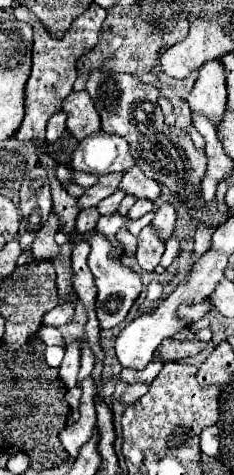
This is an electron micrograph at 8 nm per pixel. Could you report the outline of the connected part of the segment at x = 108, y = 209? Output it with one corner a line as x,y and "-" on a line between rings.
117,188
111,196
107,196
105,200
101,200
101,202
97,204
99,214
101,214
101,216
113,216
113,214
117,214
117,208
119,208
119,204
121,204
123,198
125,198
125,192
123,192
121,188

